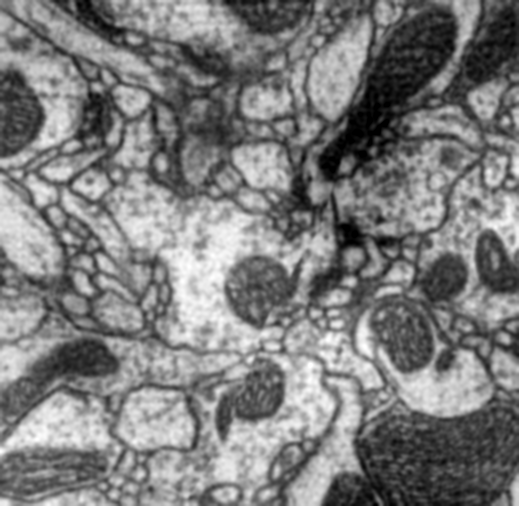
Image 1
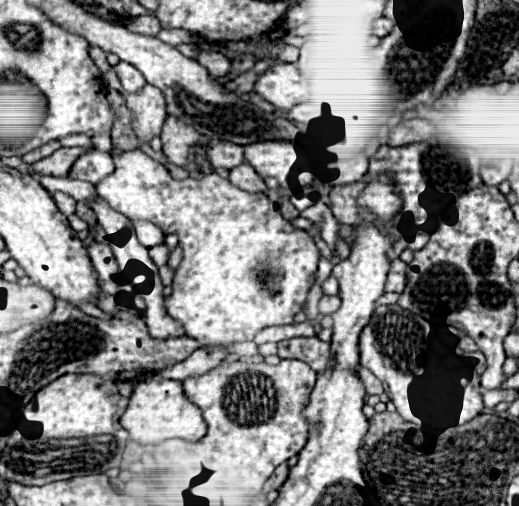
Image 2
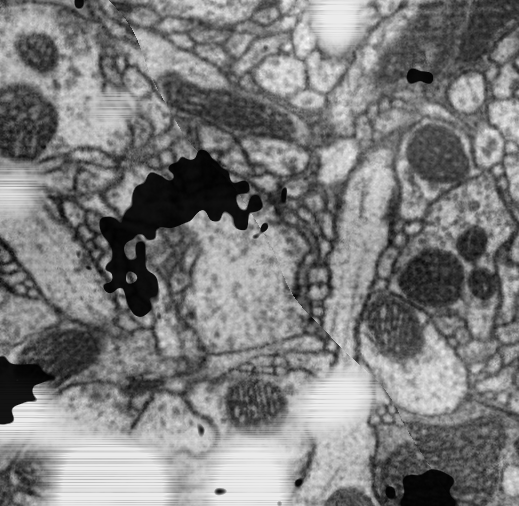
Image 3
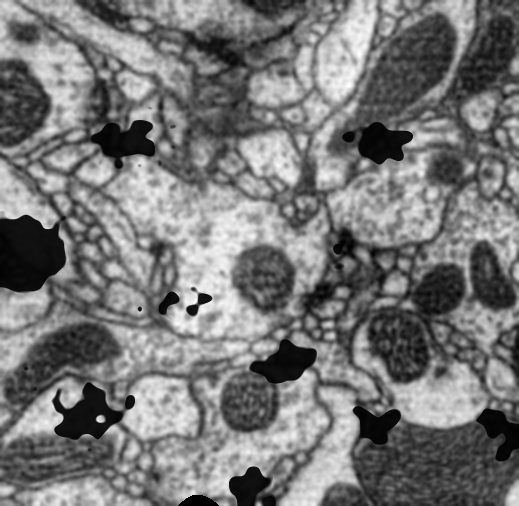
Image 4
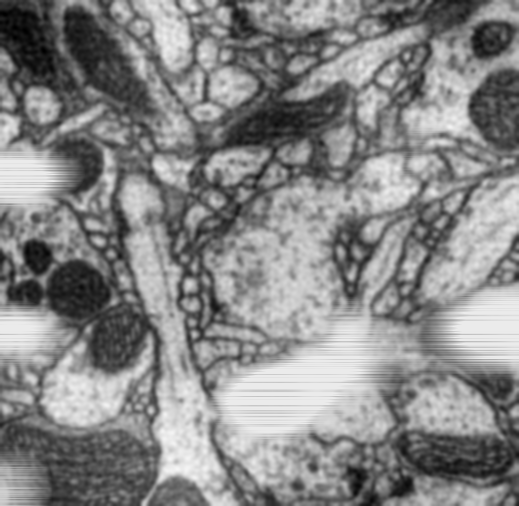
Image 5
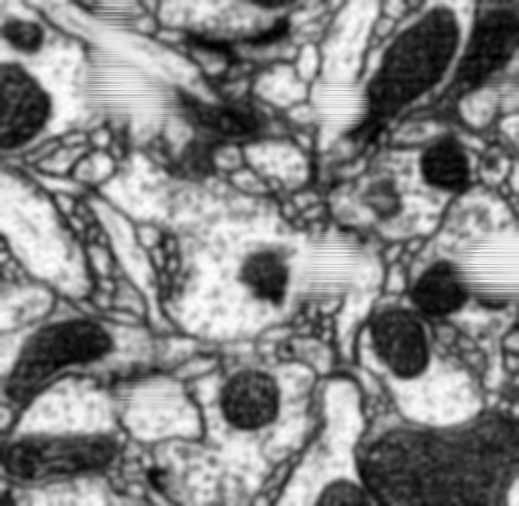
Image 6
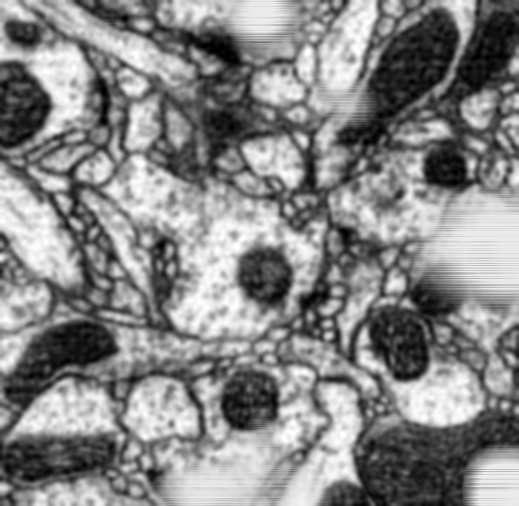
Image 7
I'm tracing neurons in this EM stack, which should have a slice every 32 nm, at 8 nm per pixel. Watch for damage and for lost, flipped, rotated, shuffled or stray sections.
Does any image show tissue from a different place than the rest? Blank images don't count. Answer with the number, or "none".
none

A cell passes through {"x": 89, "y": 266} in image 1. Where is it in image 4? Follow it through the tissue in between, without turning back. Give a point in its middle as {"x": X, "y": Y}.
{"x": 90, "y": 251}

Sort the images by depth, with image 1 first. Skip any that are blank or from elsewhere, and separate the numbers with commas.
1, 4, 7, 6, 2, 5, 3

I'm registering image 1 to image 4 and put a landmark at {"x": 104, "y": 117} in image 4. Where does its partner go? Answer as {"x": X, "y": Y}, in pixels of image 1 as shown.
{"x": 99, "y": 130}

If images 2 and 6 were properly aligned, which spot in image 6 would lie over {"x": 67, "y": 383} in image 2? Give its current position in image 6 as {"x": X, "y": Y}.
{"x": 67, "y": 383}

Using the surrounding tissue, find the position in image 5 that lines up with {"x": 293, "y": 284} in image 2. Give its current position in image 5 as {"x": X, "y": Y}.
{"x": 225, "y": 284}

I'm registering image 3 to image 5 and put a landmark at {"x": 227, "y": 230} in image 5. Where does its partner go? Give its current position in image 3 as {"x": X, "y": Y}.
{"x": 283, "y": 218}

